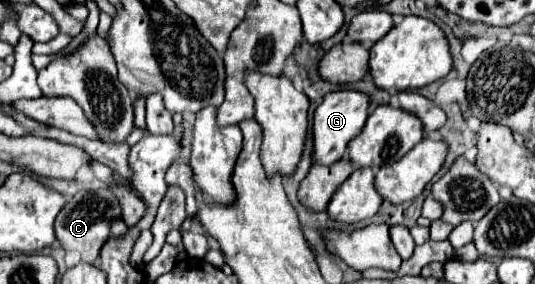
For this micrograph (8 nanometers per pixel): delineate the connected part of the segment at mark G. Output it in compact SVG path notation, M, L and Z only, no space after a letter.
M339 89L339 91L327 93L313 117L313 135L315 135L313 159L321 165L331 165L339 161L345 155L349 141L361 133L367 121L367 115L369 115L369 95L353 89Z

